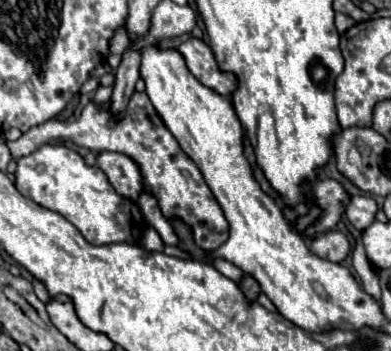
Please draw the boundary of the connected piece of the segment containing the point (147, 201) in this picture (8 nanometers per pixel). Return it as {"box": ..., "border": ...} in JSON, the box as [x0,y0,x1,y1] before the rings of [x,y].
{"box":[137,192,179,246],"border":[[[143,192],[143,194],[139,196],[137,204],[141,206],[141,212],[143,212],[145,220],[159,232],[159,236],[163,238],[163,242],[169,244],[169,246],[177,246],[177,244],[179,244],[179,238],[177,238],[173,226],[169,224],[169,220],[161,214],[161,210],[159,210],[159,206],[157,206],[157,200],[155,200],[151,194]]]}

